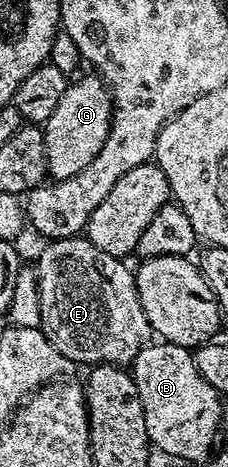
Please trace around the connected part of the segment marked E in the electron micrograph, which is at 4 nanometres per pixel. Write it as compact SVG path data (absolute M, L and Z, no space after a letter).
M84 235L58 237L49 240L45 245L48 246L41 251L40 258L34 261L38 299L41 303L39 332L50 339L50 343L54 343L62 356L81 366L131 366L154 337L146 319L146 311L142 311L142 303L138 299L135 272L131 268L127 269L121 258L102 251L102 247L94 247L94 243Z

